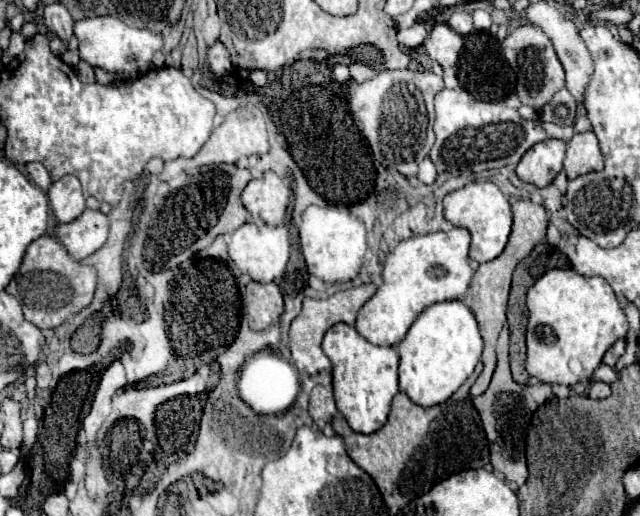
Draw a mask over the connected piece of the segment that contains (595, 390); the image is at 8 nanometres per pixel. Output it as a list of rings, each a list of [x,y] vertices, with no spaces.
[[[594,381],[592,385],[590,385],[590,391],[588,391],[588,397],[590,399],[606,399],[606,397],[610,397],[610,385],[608,383],[602,383],[602,381]]]

